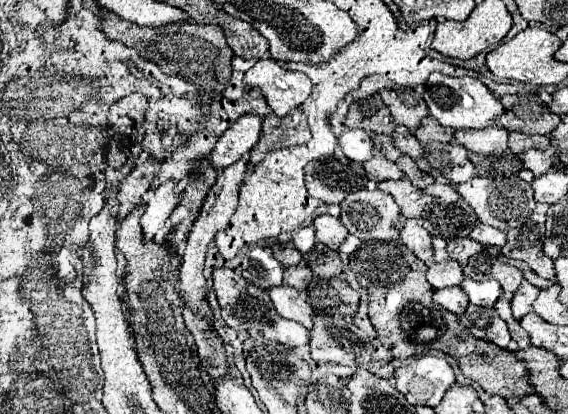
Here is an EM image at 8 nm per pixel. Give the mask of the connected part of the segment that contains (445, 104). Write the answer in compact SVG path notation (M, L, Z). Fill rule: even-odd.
M431 73L425 83L425 103L429 113L443 125L453 129L481 129L495 123L495 117L501 115L503 107L491 89L473 77L449 77L443 73Z

